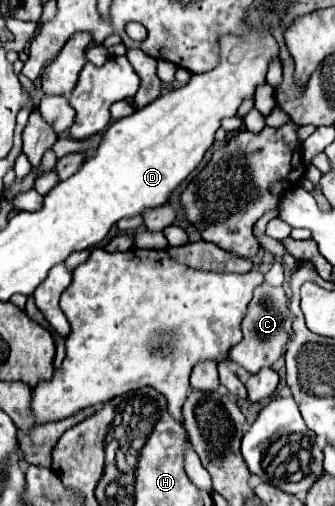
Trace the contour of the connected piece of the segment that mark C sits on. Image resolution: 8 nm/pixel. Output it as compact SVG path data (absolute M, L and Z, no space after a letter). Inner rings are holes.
M262 283L254 289L254 297L248 305L248 313L242 321L242 333L244 339L230 349L230 359L242 365L250 375L258 373L264 367L272 367L280 355L286 351L286 343L292 339L294 329L294 315L288 309L288 297L284 287L272 287L268 283Z

